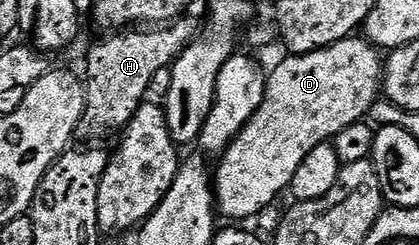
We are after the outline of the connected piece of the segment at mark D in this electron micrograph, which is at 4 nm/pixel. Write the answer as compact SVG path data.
M348 38L328 48L316 52L291 54L276 66L266 77L267 89L261 98L261 106L249 118L246 126L237 133L231 145L218 157L219 169L213 172L213 191L215 202L220 213L232 216L232 221L247 222L258 216L259 211L276 203L282 192L286 193L293 182L293 174L297 174L297 166L305 162L309 150L319 144L334 141L345 126L360 123L370 113L371 107L381 96L383 83L384 57L366 38Z

